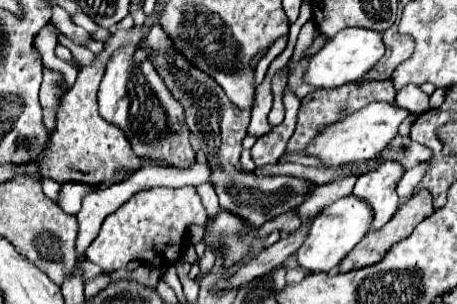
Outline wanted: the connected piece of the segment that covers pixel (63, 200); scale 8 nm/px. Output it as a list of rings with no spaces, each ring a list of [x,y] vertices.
[[[64,183],[62,185],[62,189],[60,189],[60,195],[58,195],[58,205],[60,205],[60,209],[64,209],[66,213],[70,213],[70,215],[76,215],[78,211],[80,211],[80,203],[82,203],[82,199],[84,199],[84,195],[88,193],[88,191],[92,191],[92,189],[96,189],[94,185],[82,185],[82,183]]]

